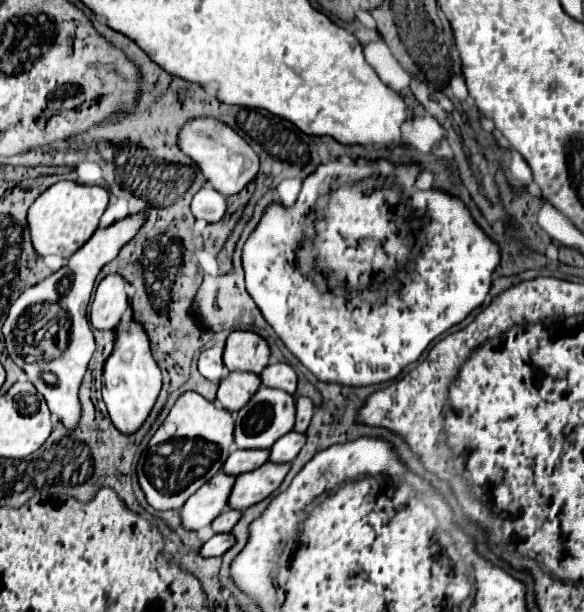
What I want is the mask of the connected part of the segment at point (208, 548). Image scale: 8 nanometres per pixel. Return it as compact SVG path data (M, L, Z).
M222 533L222 535L214 535L212 539L208 539L202 547L200 547L200 555L202 557L222 557L230 547L234 545L234 537L230 533Z

